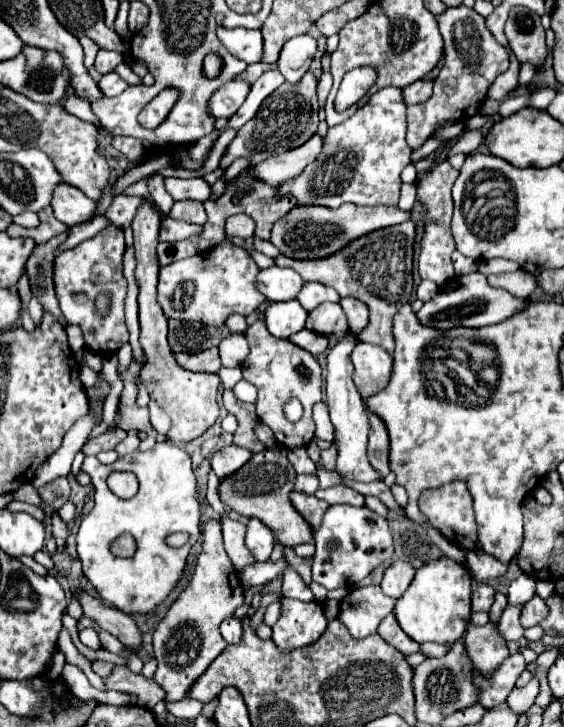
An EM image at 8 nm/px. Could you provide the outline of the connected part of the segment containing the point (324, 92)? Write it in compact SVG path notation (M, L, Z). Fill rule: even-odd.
M323 73L321 79L319 79L319 85L317 85L317 93L319 93L319 111L318 118L322 122L325 120L325 99L329 95L329 89L331 89L331 73Z

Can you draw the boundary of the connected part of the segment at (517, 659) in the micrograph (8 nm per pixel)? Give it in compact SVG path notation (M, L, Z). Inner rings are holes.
M517 653L509 655L493 677L483 677L479 671L475 671L475 683L479 683L479 691L483 691L483 695L479 695L479 703L489 709L505 703L515 687L517 677L525 671L525 665L523 655Z

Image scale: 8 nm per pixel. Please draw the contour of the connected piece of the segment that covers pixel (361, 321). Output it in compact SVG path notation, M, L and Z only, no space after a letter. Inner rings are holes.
M343 297L341 303L343 311L347 313L347 319L349 319L349 327L353 333L361 333L367 325L369 325L369 311L367 311L367 305L361 303L359 299L347 299Z

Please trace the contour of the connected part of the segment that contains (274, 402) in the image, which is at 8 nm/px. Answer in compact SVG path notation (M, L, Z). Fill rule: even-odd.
M255 321L247 333L245 333L251 353L243 363L243 379L247 379L249 383L253 383L259 391L255 407L257 407L257 417L259 421L263 421L265 425L271 427L271 431L275 433L275 439L279 445L285 447L305 447L311 437L315 435L315 423L311 419L311 407L321 401L323 397L323 377L321 377L321 365L317 363L317 359L303 351L301 347L293 345L291 341L283 341L283 339L275 339L269 331L267 325L263 321ZM289 397L297 397L303 403L303 417L297 423L289 423L283 417L283 403Z

